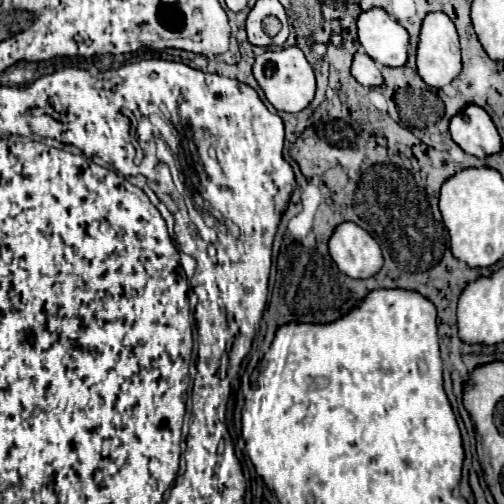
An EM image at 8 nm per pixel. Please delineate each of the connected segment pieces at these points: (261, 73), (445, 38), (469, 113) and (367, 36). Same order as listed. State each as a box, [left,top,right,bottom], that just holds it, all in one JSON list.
[[254,46,316,112],[416,12,462,88],[450,104,500,158],[358,8,408,66]]

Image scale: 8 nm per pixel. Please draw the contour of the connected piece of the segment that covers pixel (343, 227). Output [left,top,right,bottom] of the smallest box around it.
[328,222,384,278]

